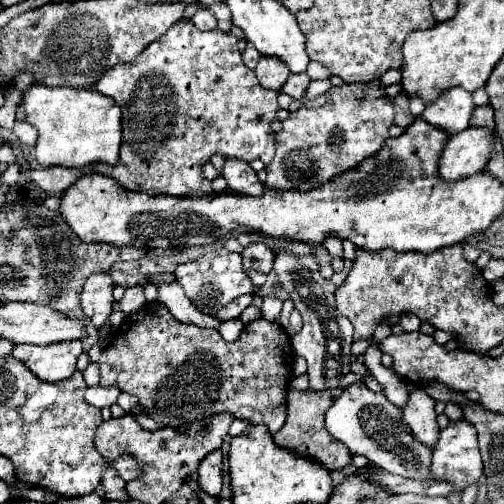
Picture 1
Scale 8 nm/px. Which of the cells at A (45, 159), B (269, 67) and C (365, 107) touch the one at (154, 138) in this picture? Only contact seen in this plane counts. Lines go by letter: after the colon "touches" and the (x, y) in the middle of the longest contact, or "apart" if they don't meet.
A: touches (120, 124)
B: touches (262, 85)
C: touches (274, 149)

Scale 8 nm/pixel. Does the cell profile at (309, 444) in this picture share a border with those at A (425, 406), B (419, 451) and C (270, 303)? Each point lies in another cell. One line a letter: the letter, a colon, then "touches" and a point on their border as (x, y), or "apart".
A: apart
B: touches (331, 433)
C: apart

